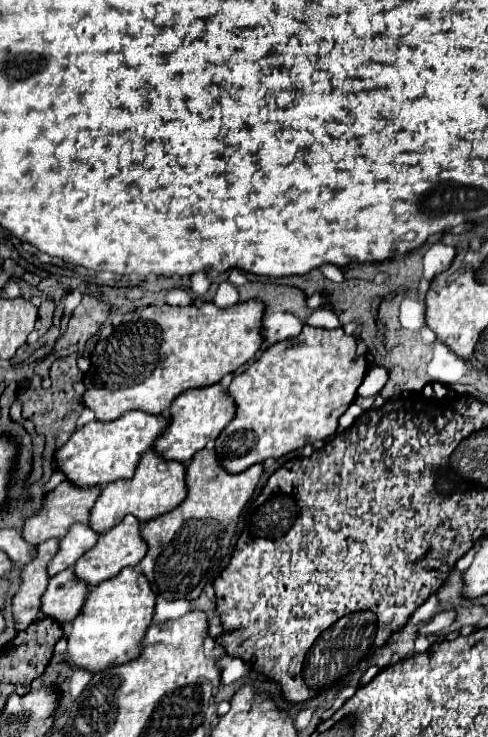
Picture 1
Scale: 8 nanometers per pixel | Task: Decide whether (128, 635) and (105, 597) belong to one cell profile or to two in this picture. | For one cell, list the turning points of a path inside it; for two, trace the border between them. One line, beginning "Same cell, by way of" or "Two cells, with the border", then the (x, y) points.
Same cell, by way of (119, 644)

